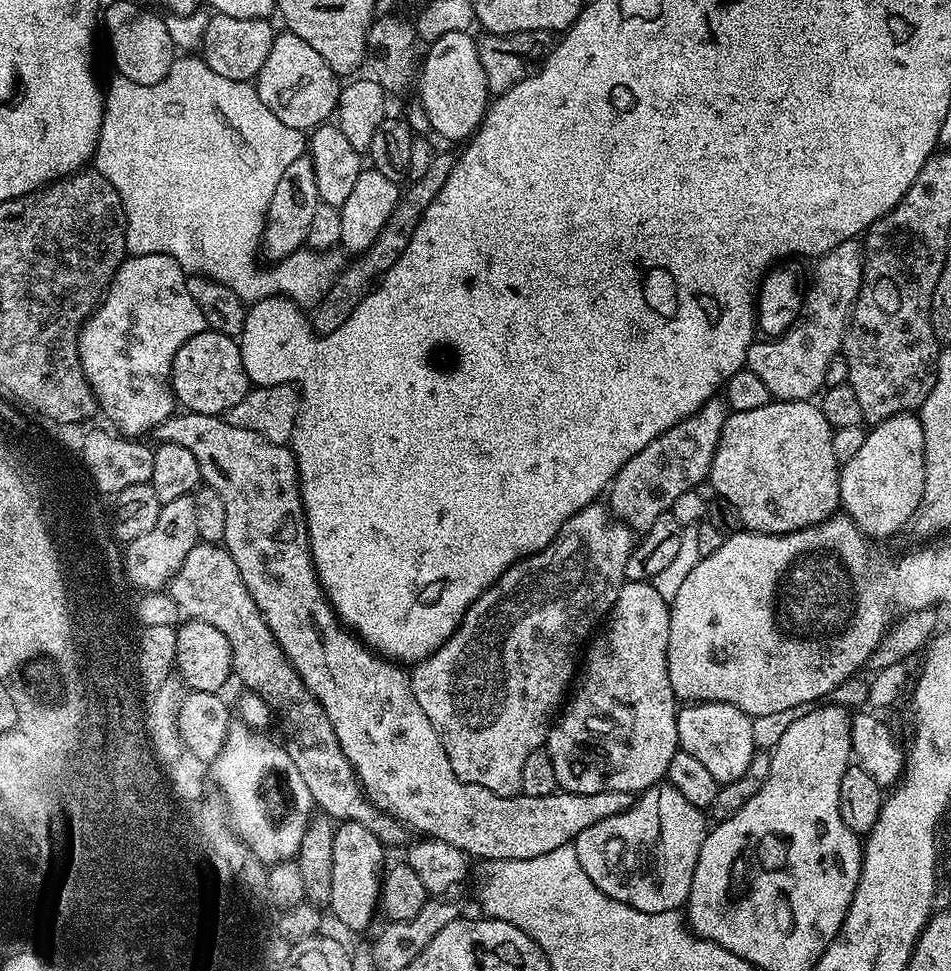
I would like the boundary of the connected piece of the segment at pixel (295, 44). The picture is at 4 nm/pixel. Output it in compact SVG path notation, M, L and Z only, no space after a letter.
M284 30L270 46L270 55L266 62L262 62L254 87L258 98L262 98L264 105L274 110L274 115L286 122L286 126L311 130L333 119L342 84L318 50L306 46L302 38Z

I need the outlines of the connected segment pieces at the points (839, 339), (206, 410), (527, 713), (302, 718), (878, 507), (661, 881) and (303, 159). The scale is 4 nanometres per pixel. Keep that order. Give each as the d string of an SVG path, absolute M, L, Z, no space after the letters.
M859 239L834 246L815 261L812 285L803 293L803 304L795 324L775 338L757 339L748 348L746 366L762 378L776 400L811 401L825 387L826 366L841 351L852 308L864 281L864 253Z
M205 330L194 334L174 354L172 363L172 395L180 400L189 412L220 416L230 410L230 406L238 406L242 398L250 390L250 374L242 366L242 354L239 343L226 334L218 334Z
M603 503L587 504L566 521L542 551L510 565L464 611L450 639L411 669L414 698L430 718L430 726L434 726L458 778L499 796L520 792L526 757L545 747L554 717L569 695L568 683L573 683L577 675L578 657L626 583L626 558L630 558L633 543L632 529L617 520Z
M198 542L168 581L166 591L174 598L174 602L178 602L185 617L210 622L210 626L215 626L222 630L222 634L226 634L226 642L230 642L235 679L240 679L247 691L260 695L269 707L275 723L280 723L280 732L285 740L282 747L289 752L294 766L298 766L298 774L302 774L302 779L310 790L313 805L323 815L331 816L333 821L353 820L366 826L366 830L375 834L385 846L403 845L405 825L370 803L365 796L346 754L342 754L334 726L330 726L316 696L310 694L310 690L286 658L282 646L278 646L254 598L250 598L250 590L246 590L246 582L242 582L242 574L238 574L234 558L231 558L223 545Z
M903 412L891 416L881 424L871 425L865 431L862 447L854 453L854 458L843 461L840 470L840 502L843 511L859 526L861 532L873 542L884 542L887 536L909 527L912 517L922 502L922 486L926 486L926 466L924 465L924 439L919 415Z
M648 798L637 799L622 814L594 822L594 826L582 830L582 834L578 834L574 841L578 862L582 862L582 870L590 874L590 882L594 882L602 894L626 906L634 906L634 910L658 914L666 910L683 909L688 903L694 866L698 866L698 850L702 850L702 842L710 831L709 821L696 820L702 816L702 812L694 807L687 809L692 820L664 820L663 802L644 799Z
M306 154L294 158L294 162L290 162L290 166L286 166L286 170L282 170L282 178L278 178L274 198L270 198L268 203L262 237L263 255L265 257L268 255L269 261L275 262L301 251L310 234L310 221L314 210L320 204L318 182L314 182L312 159Z

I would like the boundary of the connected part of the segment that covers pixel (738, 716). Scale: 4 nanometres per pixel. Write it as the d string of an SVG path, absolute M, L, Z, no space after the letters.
M692 702L681 707L676 713L678 722L679 751L694 754L702 766L719 784L734 782L739 778L746 766L750 766L750 758L758 751L756 732L752 729L753 717L747 716L738 706L730 706L726 702Z

